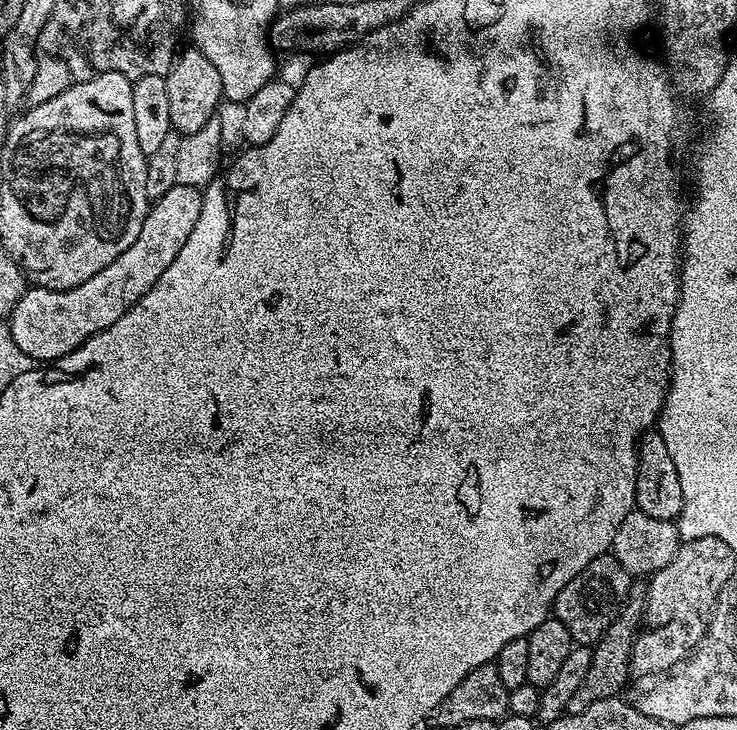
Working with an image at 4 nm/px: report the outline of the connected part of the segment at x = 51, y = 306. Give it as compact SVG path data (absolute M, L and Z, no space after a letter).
M176 183L149 207L138 238L94 278L64 292L29 287L10 317L12 337L21 350L34 362L55 362L69 356L94 334L114 326L166 274L166 266L178 258L178 250L186 246L186 238L190 238L190 230L202 214L203 201L201 189Z

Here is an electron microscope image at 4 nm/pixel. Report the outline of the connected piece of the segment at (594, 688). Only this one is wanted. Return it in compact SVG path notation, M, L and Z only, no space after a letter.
M636 582L632 585L631 593L624 601L621 609L616 614L615 620L602 634L602 638L597 640L592 648L592 657L590 658L590 670L586 670L586 678L575 692L574 698L570 698L568 712L581 712L586 710L594 702L611 700L619 697L624 688L624 683L630 677L632 666L632 647L638 635L638 629L641 627L644 618L644 597L646 588L643 583Z

